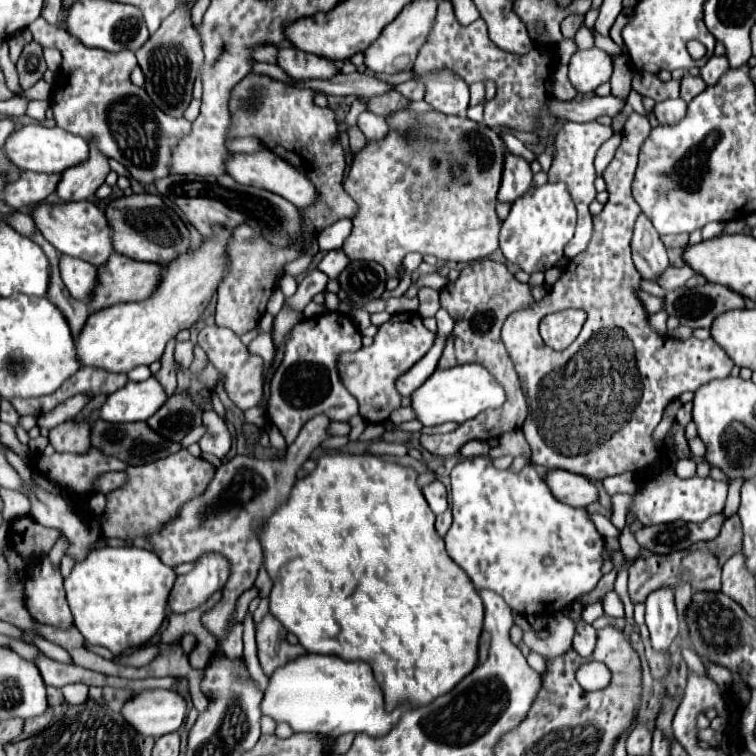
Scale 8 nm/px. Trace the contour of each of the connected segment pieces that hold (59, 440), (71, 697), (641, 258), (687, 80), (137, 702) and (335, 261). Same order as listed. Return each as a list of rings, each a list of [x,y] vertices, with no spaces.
[[[91,420],[87,422],[65,422],[59,424],[55,428],[49,430],[49,442],[55,448],[55,452],[69,452],[69,454],[87,454],[91,444],[87,444],[87,424],[91,424]]]
[[[69,684],[69,686],[63,686],[63,696],[69,706],[77,706],[87,700],[87,688],[83,684]]]
[[[641,214],[633,232],[633,262],[645,280],[659,282],[659,276],[669,268],[667,250],[655,232],[653,224]]]
[[[685,76],[683,82],[681,82],[681,98],[687,100],[687,102],[691,102],[691,100],[693,100],[697,94],[701,94],[705,88],[707,88],[707,86],[703,84],[703,80],[701,80],[699,76],[697,76],[697,78]]]
[[[143,690],[129,700],[121,712],[137,732],[159,738],[181,728],[187,714],[187,702],[173,690]]]
[[[341,248],[337,250],[329,250],[317,264],[317,268],[321,272],[325,272],[329,278],[337,278],[339,272],[349,264],[349,258],[345,256],[345,252]]]

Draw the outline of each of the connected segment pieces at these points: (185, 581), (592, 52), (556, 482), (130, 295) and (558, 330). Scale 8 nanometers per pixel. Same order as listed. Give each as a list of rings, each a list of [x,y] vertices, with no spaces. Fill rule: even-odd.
[[[207,552],[195,560],[195,568],[183,576],[177,576],[169,594],[169,610],[185,614],[205,604],[217,590],[227,586],[231,576],[229,560],[219,552]]]
[[[599,48],[577,50],[569,60],[569,80],[583,94],[593,92],[603,82],[609,82],[611,72],[611,56]]]
[[[557,470],[547,474],[547,486],[551,492],[555,492],[555,498],[575,506],[575,508],[587,508],[589,504],[595,504],[599,500],[597,486],[581,474]]]
[[[115,254],[99,270],[99,300],[89,306],[99,310],[119,302],[147,300],[159,288],[163,272],[165,268],[161,264],[139,262],[123,254]]]
[[[567,308],[555,314],[549,314],[541,320],[543,342],[555,350],[565,350],[581,332],[585,324],[585,310]]]

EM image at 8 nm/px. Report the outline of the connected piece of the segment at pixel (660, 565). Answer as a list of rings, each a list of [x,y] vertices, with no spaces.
[[[731,516],[725,520],[721,534],[711,542],[695,544],[697,550],[683,550],[673,554],[651,554],[643,556],[637,562],[629,566],[629,598],[633,604],[645,602],[645,596],[649,596],[653,590],[659,588],[677,588],[681,582],[691,584],[693,592],[719,592],[721,590],[721,568],[723,564],[739,552],[741,544],[741,524],[739,516]]]

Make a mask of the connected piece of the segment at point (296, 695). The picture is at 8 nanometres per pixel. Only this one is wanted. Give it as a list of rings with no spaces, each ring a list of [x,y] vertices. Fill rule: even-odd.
[[[307,654],[303,660],[291,660],[291,664],[285,664],[269,678],[269,686],[265,690],[261,712],[265,716],[271,716],[275,722],[287,722],[293,732],[317,732],[327,734],[329,738],[339,738],[343,734],[369,734],[373,738],[389,734],[395,724],[399,724],[403,710],[409,708],[407,704],[397,706],[395,710],[385,710],[385,698],[383,692],[373,676],[373,670],[367,662],[345,662],[339,656],[325,656],[325,654]]]

